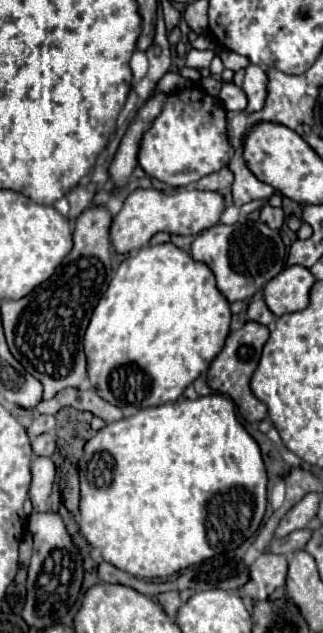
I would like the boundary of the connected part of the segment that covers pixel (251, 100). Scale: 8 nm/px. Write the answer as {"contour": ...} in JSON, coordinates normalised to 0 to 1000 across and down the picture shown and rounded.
{"contour":[[[768,103],[762,109],[743,109],[724,118],[724,131],[762,147],[768,153],[768,169],[762,169],[762,182],[805,175],[817,169],[824,150],[830,150],[830,122],[824,112],[805,103]]]}

